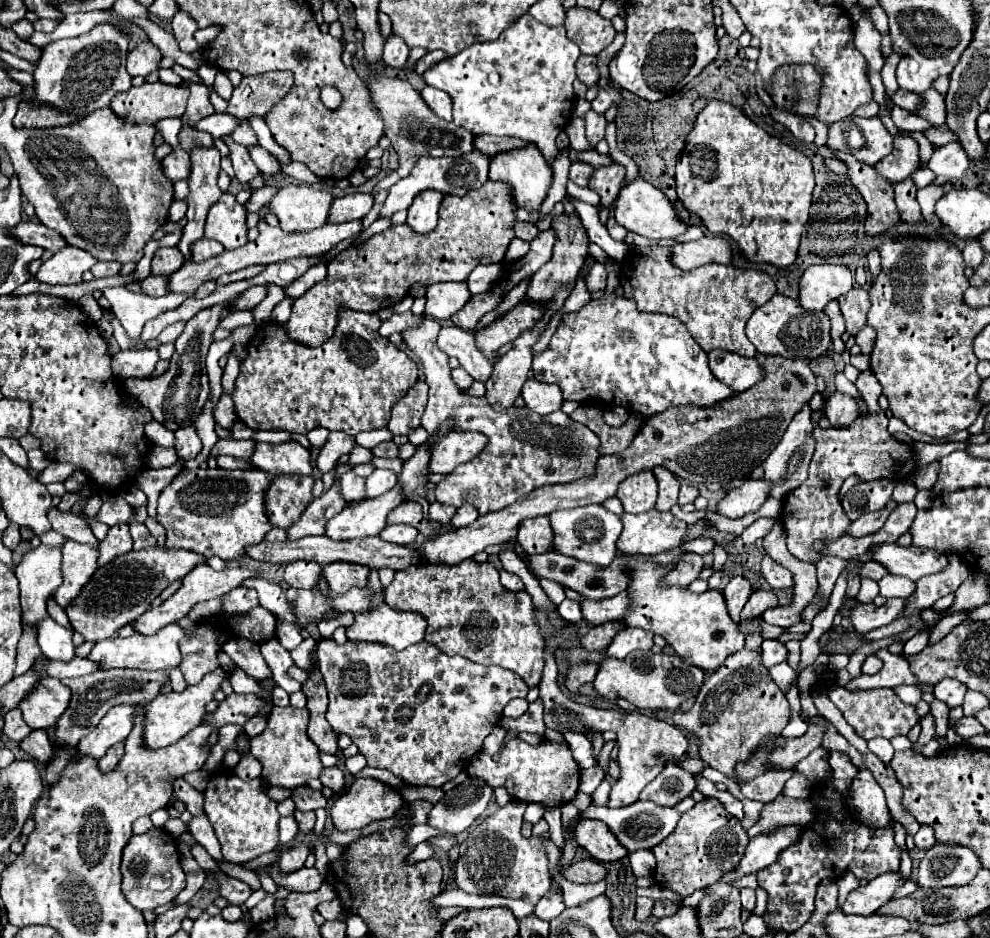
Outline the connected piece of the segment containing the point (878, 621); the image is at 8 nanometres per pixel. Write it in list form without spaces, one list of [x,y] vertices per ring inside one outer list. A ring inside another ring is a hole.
[[[888,599],[884,607],[876,607],[874,603],[856,603],[854,607],[850,607],[848,617],[852,621],[854,631],[858,635],[864,635],[872,629],[892,623],[904,611],[906,601],[908,599]]]

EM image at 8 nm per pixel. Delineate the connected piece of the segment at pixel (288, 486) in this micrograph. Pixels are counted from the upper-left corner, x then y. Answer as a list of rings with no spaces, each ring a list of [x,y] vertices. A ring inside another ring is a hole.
[[[274,477],[264,493],[264,511],[274,527],[286,529],[312,501],[314,477]]]

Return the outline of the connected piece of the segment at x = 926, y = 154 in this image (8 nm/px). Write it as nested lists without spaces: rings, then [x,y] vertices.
[[[908,131],[908,135],[914,139],[914,141],[918,141],[918,145],[920,145],[920,159],[922,159],[922,167],[928,167],[928,159],[930,159],[930,155],[932,155],[932,143],[926,139],[926,135],[924,133],[920,133],[920,131]]]

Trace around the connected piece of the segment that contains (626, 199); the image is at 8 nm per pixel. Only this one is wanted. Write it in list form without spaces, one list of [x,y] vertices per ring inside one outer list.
[[[640,177],[618,191],[618,197],[614,201],[614,219],[618,225],[626,227],[628,231],[634,231],[648,239],[674,239],[688,229],[688,225],[684,225],[676,217],[676,211],[668,201],[668,197]]]

